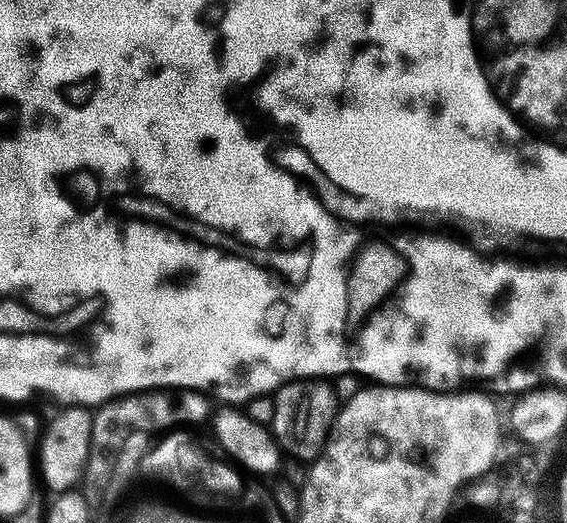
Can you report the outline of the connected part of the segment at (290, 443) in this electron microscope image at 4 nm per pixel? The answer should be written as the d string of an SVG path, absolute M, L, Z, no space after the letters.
M327 380L288 381L274 394L274 419L270 426L272 436L289 458L311 463L323 453L324 444L328 442L328 432L336 421L337 412L336 391Z

